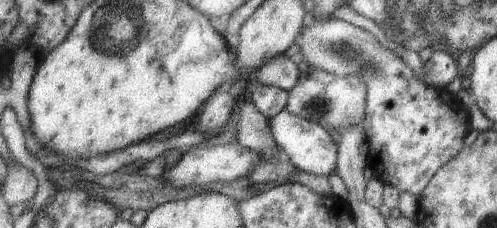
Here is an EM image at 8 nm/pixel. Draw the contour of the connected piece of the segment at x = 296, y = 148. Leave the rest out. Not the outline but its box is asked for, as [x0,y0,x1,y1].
[268,108,338,176]

